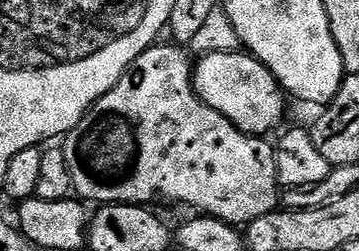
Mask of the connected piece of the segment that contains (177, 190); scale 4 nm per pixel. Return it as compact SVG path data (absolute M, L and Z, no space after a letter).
M152 45L142 51L115 88L102 95L87 116L62 140L74 194L94 205L151 205L154 199L168 199L236 225L252 223L257 217L265 217L276 210L281 203L281 184L275 147L267 144L266 138L238 131L200 97L193 86L193 59L183 52L186 50L182 46L159 46Z

